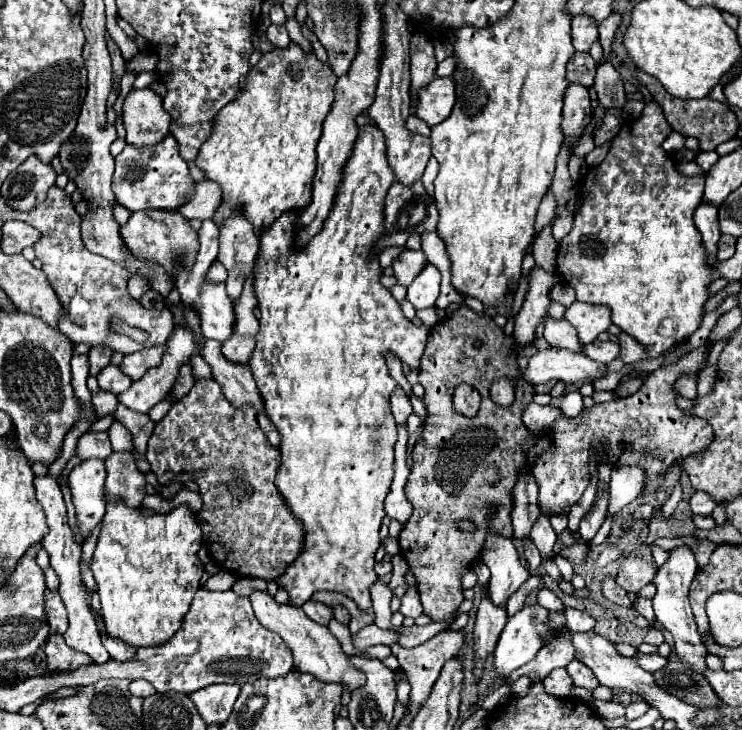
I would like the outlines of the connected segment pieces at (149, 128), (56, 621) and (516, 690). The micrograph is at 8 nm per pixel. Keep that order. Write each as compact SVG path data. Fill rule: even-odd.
M130 89L124 99L124 127L126 127L126 141L132 145L154 145L168 135L170 117L162 107L162 97L146 89ZM128 133L138 133L136 137Z
M46 589L46 615L50 623L50 633L64 633L68 629L68 617L64 603L60 601L58 591L48 591Z
M526 676L520 677L511 685L512 694L515 697L524 697L528 693L531 681Z

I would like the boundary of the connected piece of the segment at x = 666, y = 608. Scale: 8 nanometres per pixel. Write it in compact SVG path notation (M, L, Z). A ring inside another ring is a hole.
M680 545L680 547L674 547L668 555L668 561L658 569L656 577L654 577L654 585L656 585L656 595L652 599L654 603L654 613L656 613L656 619L662 623L664 629L668 629L674 637L674 651L676 655L690 663L692 665L692 671L698 673L698 675L704 675L708 671L708 665L706 665L706 647L702 643L702 637L696 629L696 623L694 623L694 615L692 615L692 609L690 609L690 603L688 603L688 589L690 589L690 583L694 579L698 571L698 563L696 563L696 555L690 547L686 545Z

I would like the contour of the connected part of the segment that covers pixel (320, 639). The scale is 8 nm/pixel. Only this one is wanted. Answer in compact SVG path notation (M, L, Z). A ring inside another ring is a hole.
M254 591L250 595L250 603L252 609L258 617L258 621L270 629L272 633L278 633L284 643L292 649L294 653L294 667L302 673L312 673L314 677L322 679L322 681L334 681L334 683L346 683L352 689L356 689L356 685L364 685L364 673L360 673L358 669L352 669L352 665L348 665L348 655L340 649L338 639L328 631L326 625L320 625L316 621L312 621L300 607L296 605L282 605L278 603L268 591Z

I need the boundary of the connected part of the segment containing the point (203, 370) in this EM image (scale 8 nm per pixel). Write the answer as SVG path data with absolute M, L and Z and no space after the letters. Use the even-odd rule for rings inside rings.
M194 357L190 363L192 363L192 375L196 379L210 379L212 377L212 369L208 369L208 363L202 357Z

